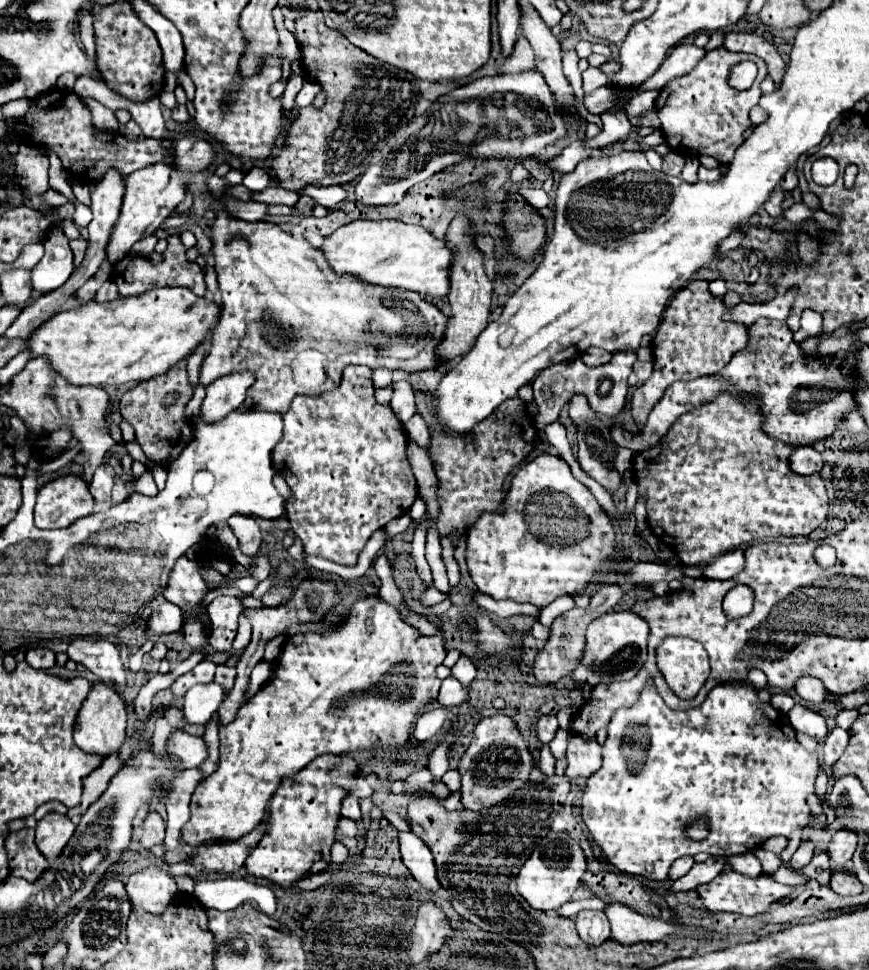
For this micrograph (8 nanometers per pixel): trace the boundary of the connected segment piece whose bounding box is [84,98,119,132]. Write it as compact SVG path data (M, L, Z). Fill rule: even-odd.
M86 98L84 102L86 102L86 106L90 108L90 112L96 114L96 116L94 116L94 126L100 130L100 132L118 131L119 122L112 110L108 110L106 106L102 106L100 102L96 102L96 100L92 100L92 98Z

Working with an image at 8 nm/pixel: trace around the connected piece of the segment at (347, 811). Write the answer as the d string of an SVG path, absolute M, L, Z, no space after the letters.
M344 796L342 798L342 816L350 818L354 822L360 822L362 820L360 806L358 806L358 798L354 798L354 796Z

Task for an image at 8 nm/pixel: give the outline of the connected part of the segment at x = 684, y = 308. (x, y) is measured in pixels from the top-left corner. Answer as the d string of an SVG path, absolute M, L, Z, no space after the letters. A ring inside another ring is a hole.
M696 280L688 288L675 294L650 344L654 354L654 372L642 386L634 390L630 400L632 416L640 428L644 426L650 408L662 398L664 390L674 380L694 380L714 374L730 362L730 356L734 356L734 352L740 352L746 346L746 326L724 322L720 318L724 312L728 312L728 308L724 306L722 298L714 298L708 292L708 282L704 280Z

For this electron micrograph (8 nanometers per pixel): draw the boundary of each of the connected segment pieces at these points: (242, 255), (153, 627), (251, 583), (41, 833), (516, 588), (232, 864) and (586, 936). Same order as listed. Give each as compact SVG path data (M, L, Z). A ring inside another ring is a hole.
M218 202L218 214L212 228L212 250L216 256L214 270L218 274L218 284L222 292L222 316L212 332L210 352L202 364L200 382L204 386L230 372L252 370L256 374L256 382L254 386L250 386L250 392L246 396L246 408L280 414L288 412L294 396L316 396L314 388L310 388L310 324L314 324L314 336L318 336L322 344L338 344L334 352L326 352L326 356L334 360L334 368L364 364L372 370L384 368L414 374L438 366L436 346L442 340L448 318L434 304L426 302L418 292L368 284L356 276L336 276L320 248L314 248L304 238L294 238L282 232L276 224L266 224L266 236L256 236L254 232L256 230L236 230L236 220L228 218L222 204ZM400 312L432 312L424 314L424 326L428 328L428 336L404 338L402 332L406 328L406 322Z
M164 600L150 612L150 618L146 620L146 632L148 634L170 634L170 632L178 632L182 624L184 624L182 610L176 604L170 604Z
M244 576L244 578L236 580L236 582L232 582L232 586L240 588L240 590L246 592L246 594L252 594L252 592L256 590L256 586L258 586L258 580L254 580L252 576Z
M50 812L36 826L36 846L46 860L54 860L62 854L72 834L74 824L70 822L70 818Z
M550 454L526 462L512 478L502 512L482 516L466 538L468 574L478 592L494 600L510 598L538 608L548 606L558 596L582 592L590 584L590 578L614 560L614 552L614 530L608 516L590 490L572 476L570 466ZM538 516L542 516L542 520L546 518L542 524L548 526L540 526L538 532L532 532L526 518L538 522ZM556 520L568 524L558 524L556 528ZM578 522L582 522L582 536L576 536L574 530Z
M258 824L250 834L242 836L236 842L206 842L198 848L198 854L192 858L196 864L202 864L210 872L226 872L234 874L244 866L250 850L258 846L260 838L264 836L266 826Z
M592 910L580 912L576 918L576 930L578 936L588 946L600 946L610 938L610 924L604 912L592 912Z

